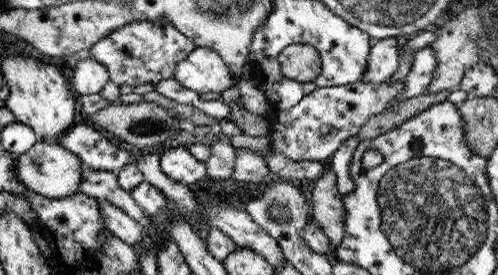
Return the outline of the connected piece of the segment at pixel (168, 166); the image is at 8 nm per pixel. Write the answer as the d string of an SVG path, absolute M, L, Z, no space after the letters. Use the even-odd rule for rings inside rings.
M168 145L161 152L158 166L166 177L183 186L200 181L206 175L204 163L194 159L188 149L177 145Z

